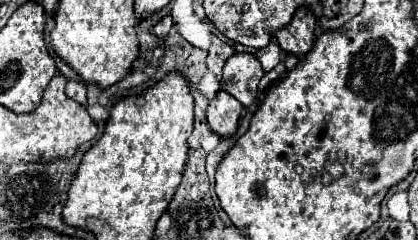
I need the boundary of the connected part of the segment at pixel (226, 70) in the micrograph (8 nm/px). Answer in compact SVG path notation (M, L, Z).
M233 53L223 67L221 89L225 89L239 103L249 107L251 101L255 99L261 77L263 77L263 67L255 55Z

